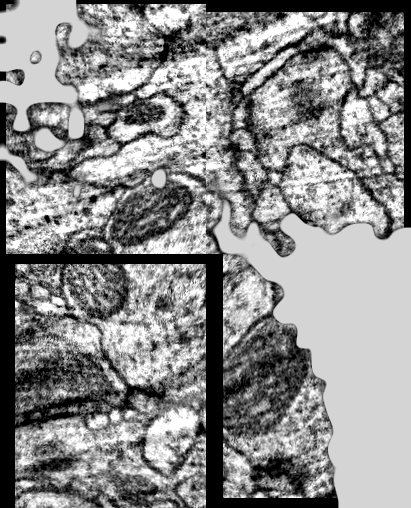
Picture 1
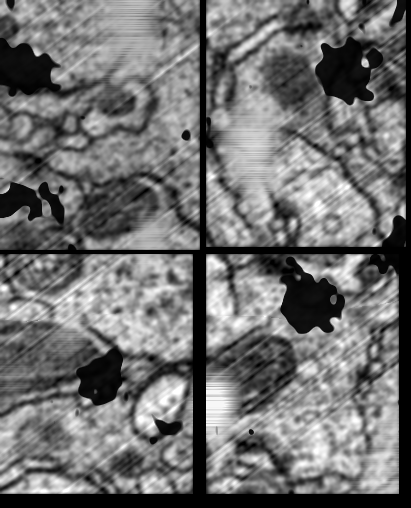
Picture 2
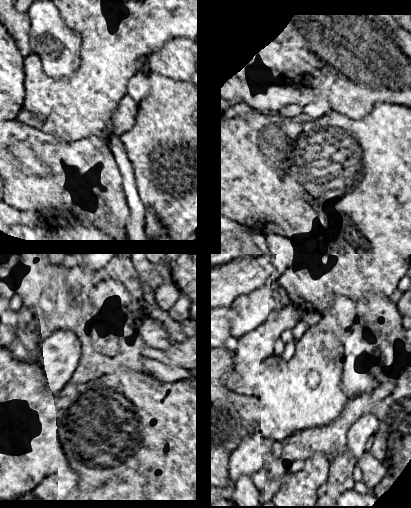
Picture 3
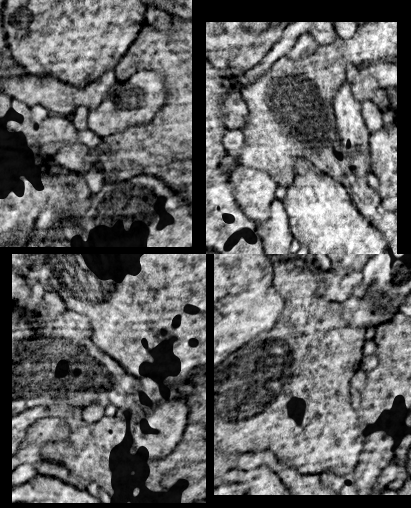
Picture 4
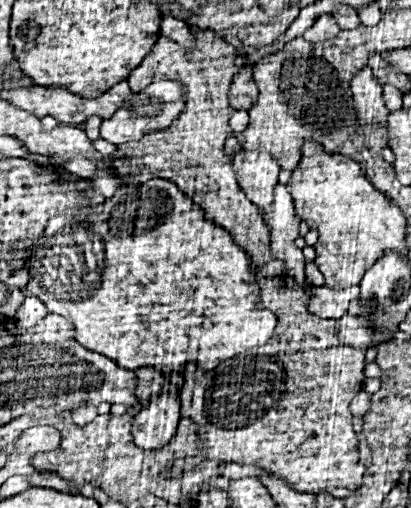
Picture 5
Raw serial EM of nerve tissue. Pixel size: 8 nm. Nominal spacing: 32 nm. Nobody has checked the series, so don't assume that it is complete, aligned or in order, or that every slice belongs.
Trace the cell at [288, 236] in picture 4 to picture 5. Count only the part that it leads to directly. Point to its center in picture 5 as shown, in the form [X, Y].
[282, 220]

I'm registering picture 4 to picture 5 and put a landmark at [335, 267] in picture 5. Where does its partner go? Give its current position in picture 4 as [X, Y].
[341, 254]

